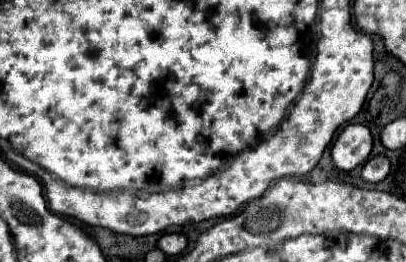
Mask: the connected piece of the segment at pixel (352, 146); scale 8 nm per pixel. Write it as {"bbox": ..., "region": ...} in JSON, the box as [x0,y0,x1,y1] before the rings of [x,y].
{"bbox":[332,125,372,171],"region":[[[348,125],[340,131],[332,147],[332,161],[340,171],[352,171],[364,163],[372,151],[372,135],[364,125]]]}

